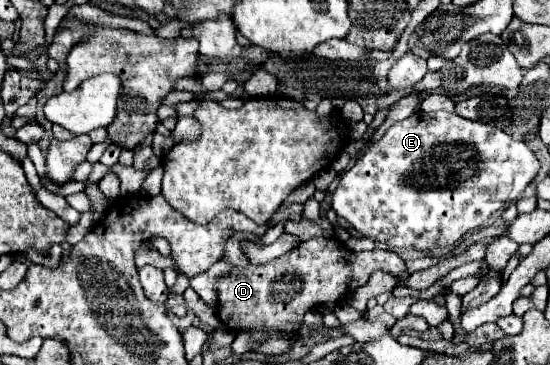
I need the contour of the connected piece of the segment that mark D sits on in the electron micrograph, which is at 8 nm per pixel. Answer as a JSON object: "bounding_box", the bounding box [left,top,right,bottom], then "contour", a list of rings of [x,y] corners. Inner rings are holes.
{"bounding_box":[216,238,406,332],"contour":[[[310,238],[300,242],[290,252],[274,258],[266,264],[236,266],[230,274],[216,278],[218,290],[218,316],[222,324],[240,332],[266,326],[266,330],[276,330],[288,322],[302,324],[302,316],[324,302],[342,302],[344,296],[364,286],[374,270],[384,270],[394,276],[406,276],[404,260],[392,250],[362,252],[360,256],[350,252],[336,238]]]}

